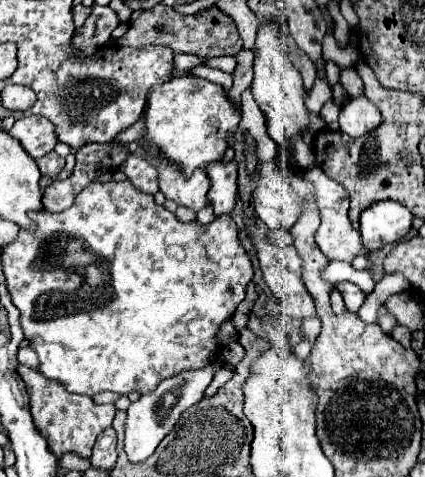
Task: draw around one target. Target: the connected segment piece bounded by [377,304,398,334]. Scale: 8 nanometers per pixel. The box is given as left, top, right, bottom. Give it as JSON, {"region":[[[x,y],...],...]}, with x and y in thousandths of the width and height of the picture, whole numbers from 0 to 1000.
{"region":[[[901,637],[889,652],[887,677],[901,696],[911,700],[918,700],[925,688],[936,679],[934,671],[911,652],[906,637]]]}

